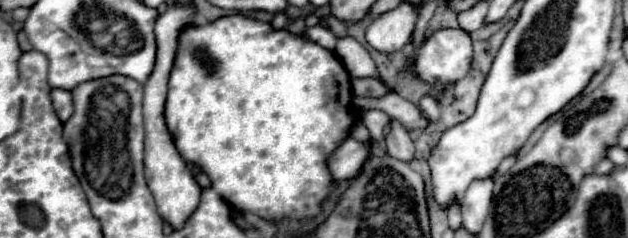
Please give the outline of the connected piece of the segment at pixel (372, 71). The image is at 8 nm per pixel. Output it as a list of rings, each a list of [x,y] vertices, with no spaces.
[[[339,37],[335,45],[335,53],[345,63],[351,77],[369,77],[371,75],[373,79],[383,81],[369,51],[361,47],[353,37]]]

